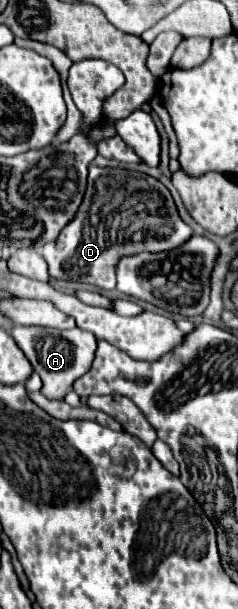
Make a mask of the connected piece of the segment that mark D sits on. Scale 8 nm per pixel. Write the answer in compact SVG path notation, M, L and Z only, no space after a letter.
M91 165L87 191L85 191L83 203L79 205L79 211L75 213L75 219L71 219L71 223L63 227L57 241L47 243L43 247L43 257L49 265L49 275L53 279L89 283L109 291L109 289L115 289L115 267L119 259L127 255L137 255L143 251L149 251L149 253L172 251L181 243L185 243L191 235L193 235L193 229L179 217L179 211L175 207L175 201L169 189L161 181L139 171L101 169Z

